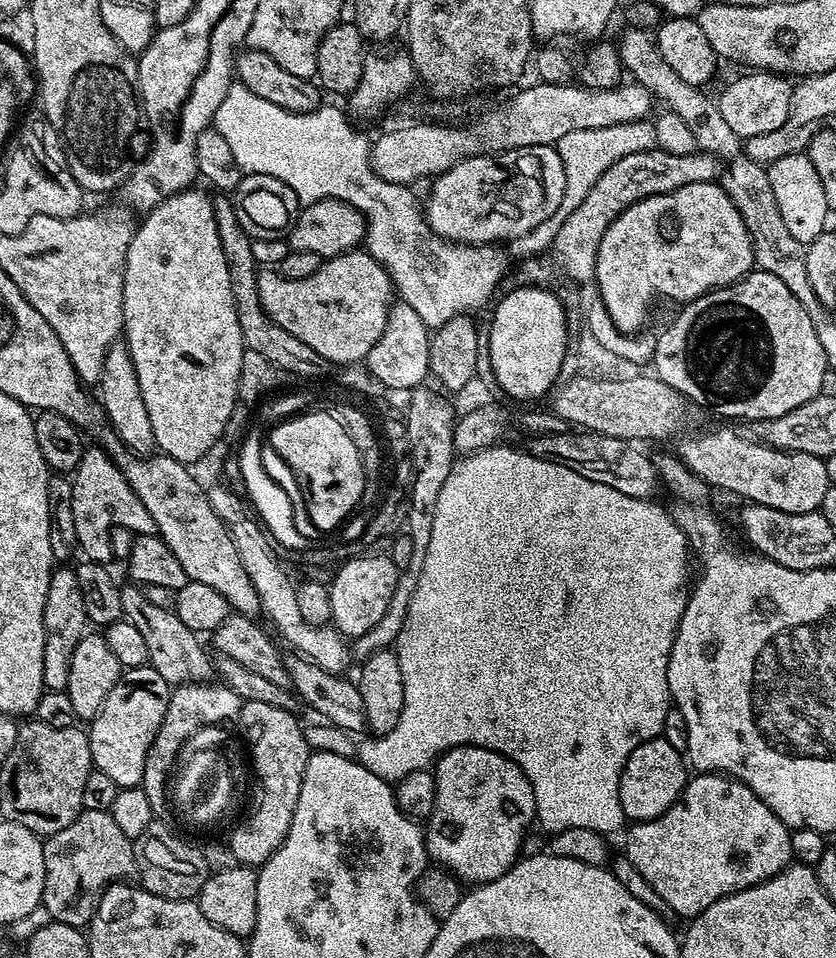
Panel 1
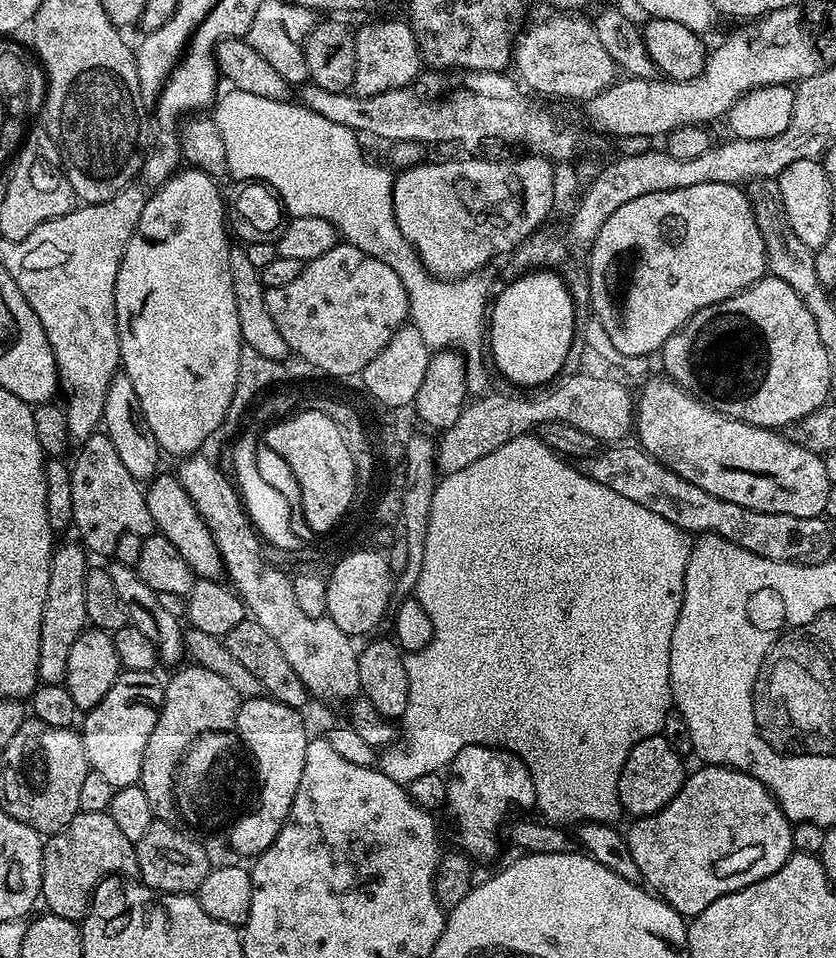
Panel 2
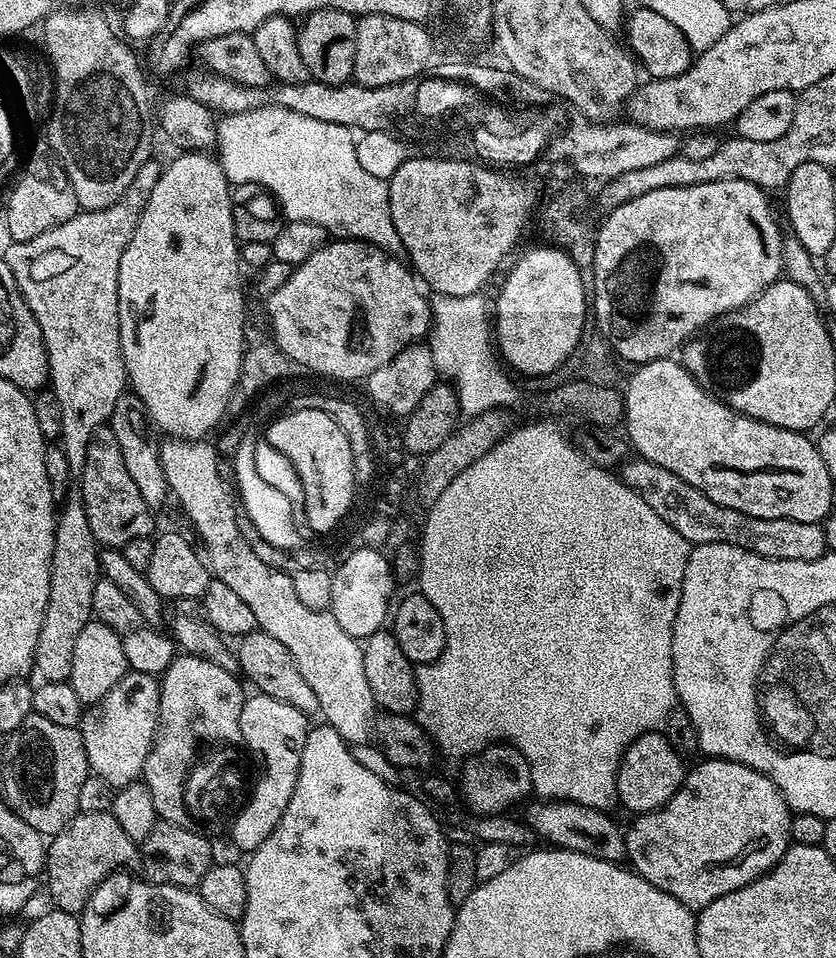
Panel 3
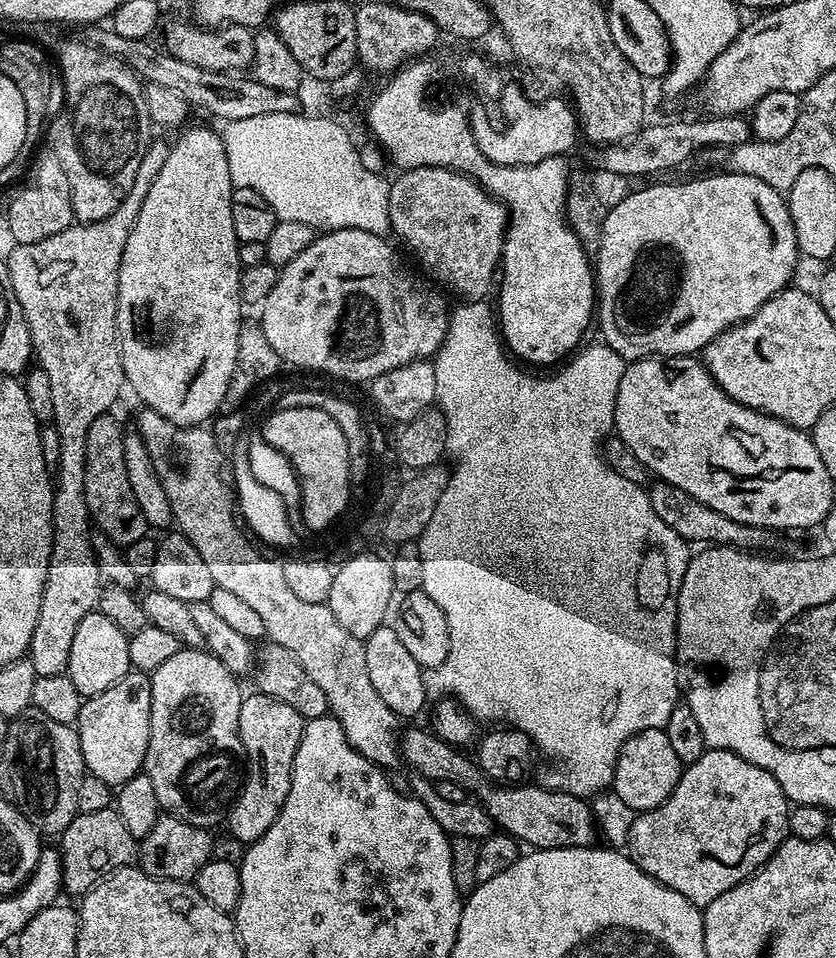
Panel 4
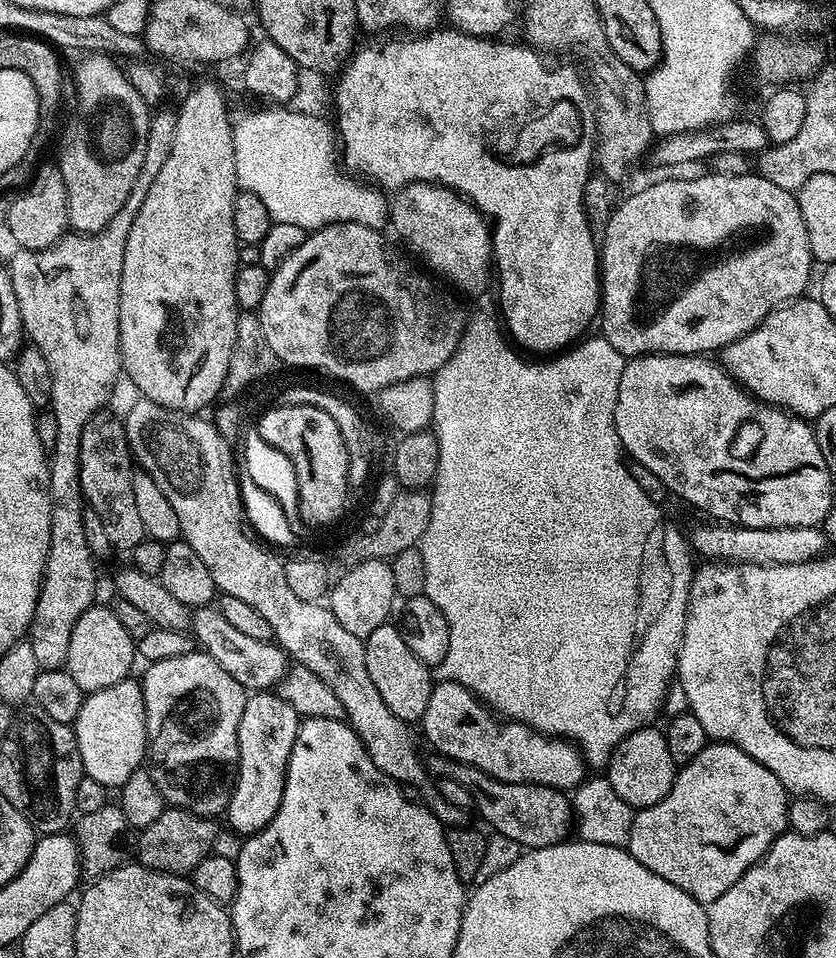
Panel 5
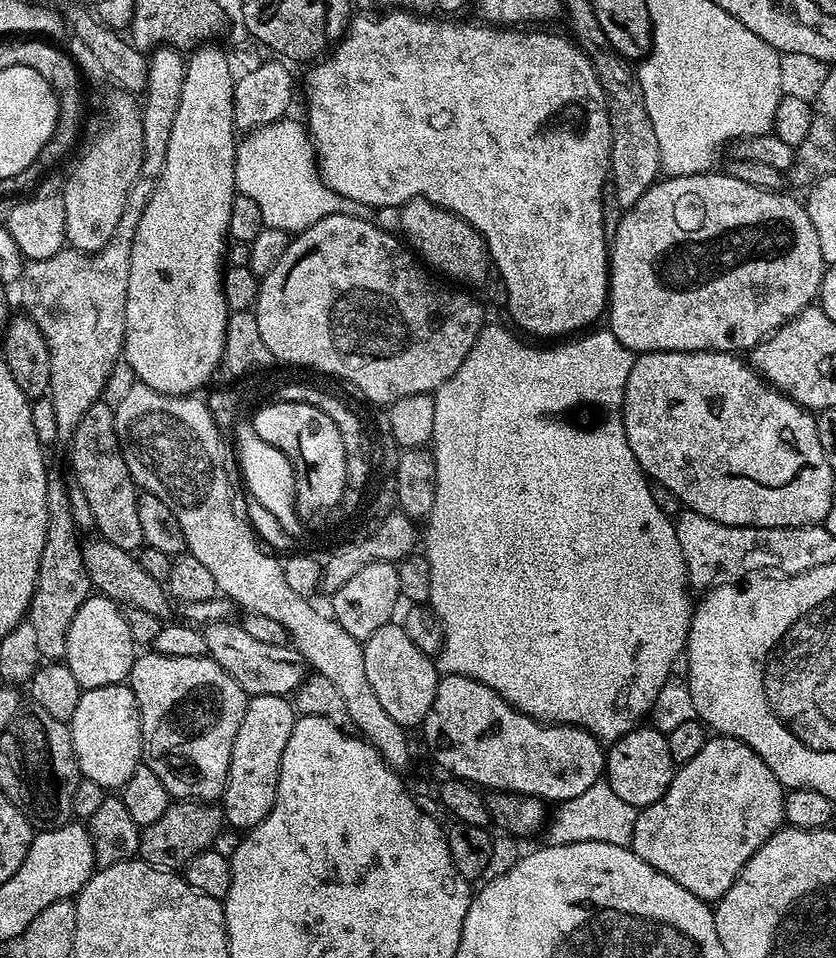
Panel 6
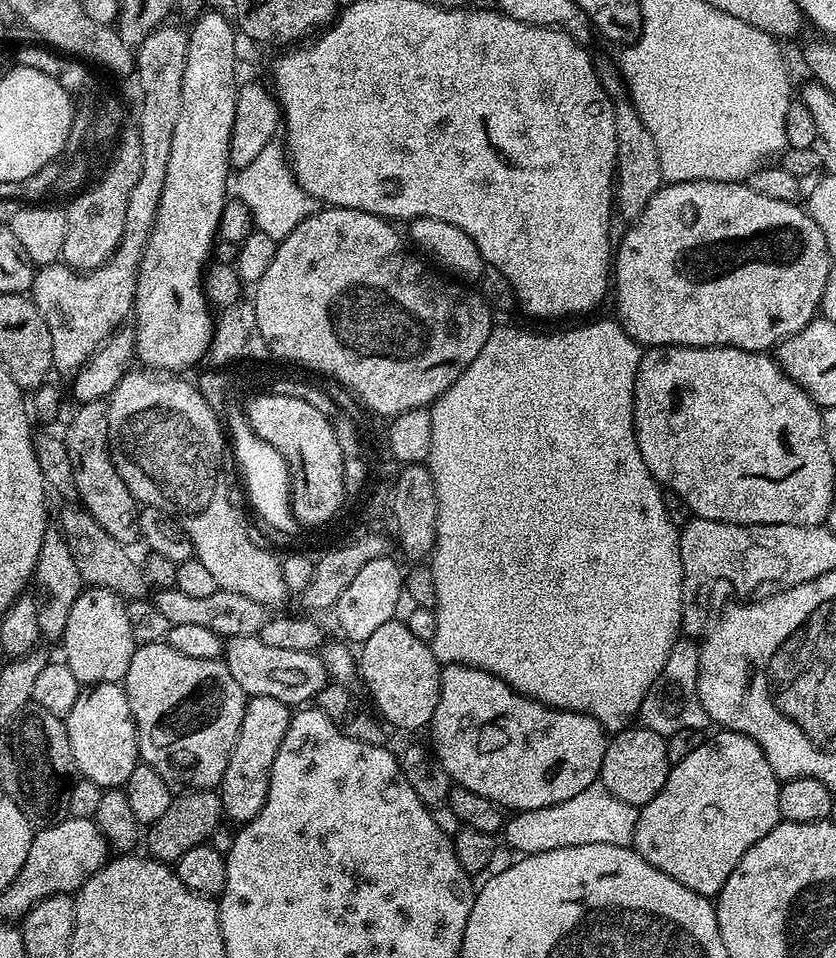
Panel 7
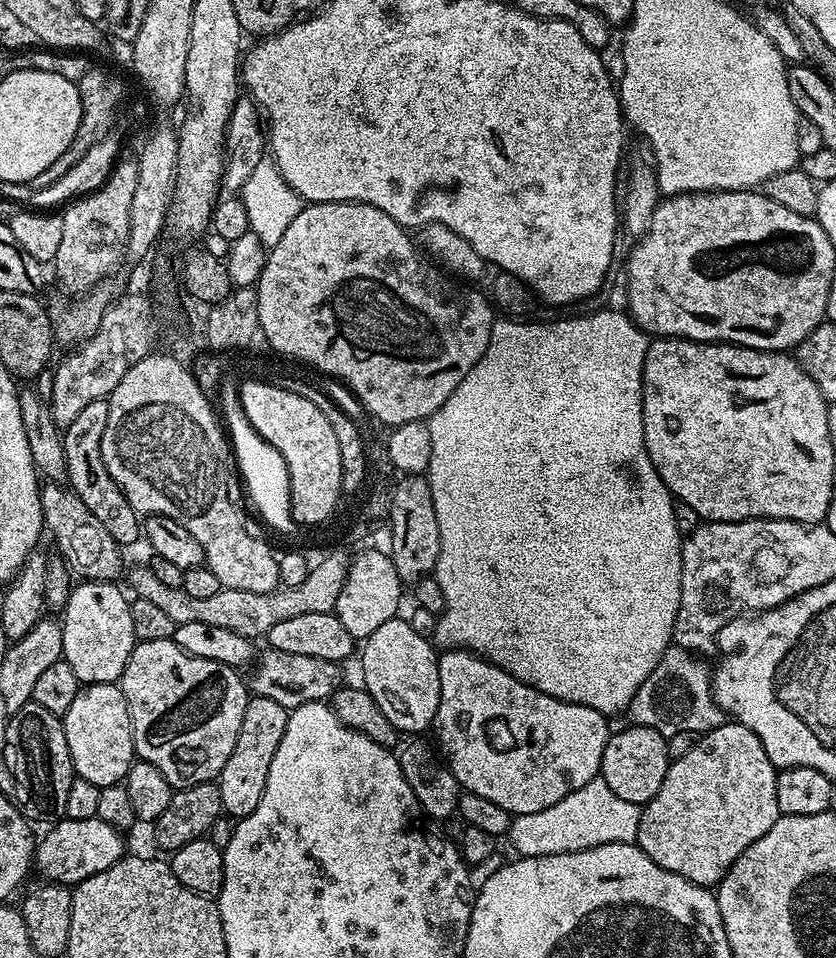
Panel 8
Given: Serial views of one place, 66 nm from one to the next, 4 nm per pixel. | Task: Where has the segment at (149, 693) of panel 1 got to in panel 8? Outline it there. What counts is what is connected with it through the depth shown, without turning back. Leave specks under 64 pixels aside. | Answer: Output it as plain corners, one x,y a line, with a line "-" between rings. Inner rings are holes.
119,683
83,685
62,719
76,776
94,782
94,786
101,789
121,783
127,777
136,756
136,747
132,741
130,710

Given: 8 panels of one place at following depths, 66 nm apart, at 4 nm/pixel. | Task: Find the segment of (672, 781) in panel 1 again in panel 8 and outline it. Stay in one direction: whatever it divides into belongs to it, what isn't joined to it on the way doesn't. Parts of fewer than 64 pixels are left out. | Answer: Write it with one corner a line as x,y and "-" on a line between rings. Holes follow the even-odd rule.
629,726
621,732
613,731
606,742
606,750
602,754
602,766
599,777
606,780
607,786
624,798
639,806
643,806
658,794
658,786
662,786
662,778
666,778
666,770
670,763
668,741
658,730

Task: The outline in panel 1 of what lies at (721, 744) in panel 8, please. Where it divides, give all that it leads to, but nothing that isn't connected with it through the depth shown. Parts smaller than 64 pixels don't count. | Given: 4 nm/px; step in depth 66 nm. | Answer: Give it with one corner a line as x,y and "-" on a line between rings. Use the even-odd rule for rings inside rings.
715,772
693,775
679,798
662,815
633,823
631,827
623,833
623,855
634,862
642,878
650,882
658,898
662,898
677,917
702,914
702,910
718,902
718,898
726,898
731,892
746,890
777,876
792,860
792,832
777,818
774,810
741,780

